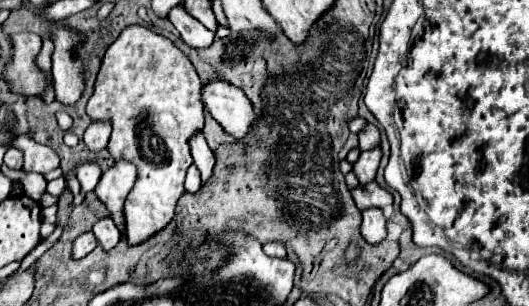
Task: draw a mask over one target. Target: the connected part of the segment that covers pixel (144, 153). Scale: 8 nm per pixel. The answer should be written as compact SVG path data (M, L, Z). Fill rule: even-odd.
M129 26L119 38L107 48L103 64L95 82L95 92L87 104L87 114L93 120L113 120L113 132L109 140L109 152L115 160L129 160L137 166L139 176L133 190L125 202L125 220L127 220L127 242L137 246L149 240L155 232L163 230L175 214L175 204L181 198L183 180L187 168L193 164L189 152L189 140L203 130L203 102L201 102L201 80L189 62L189 58L173 46L171 40L143 28Z

